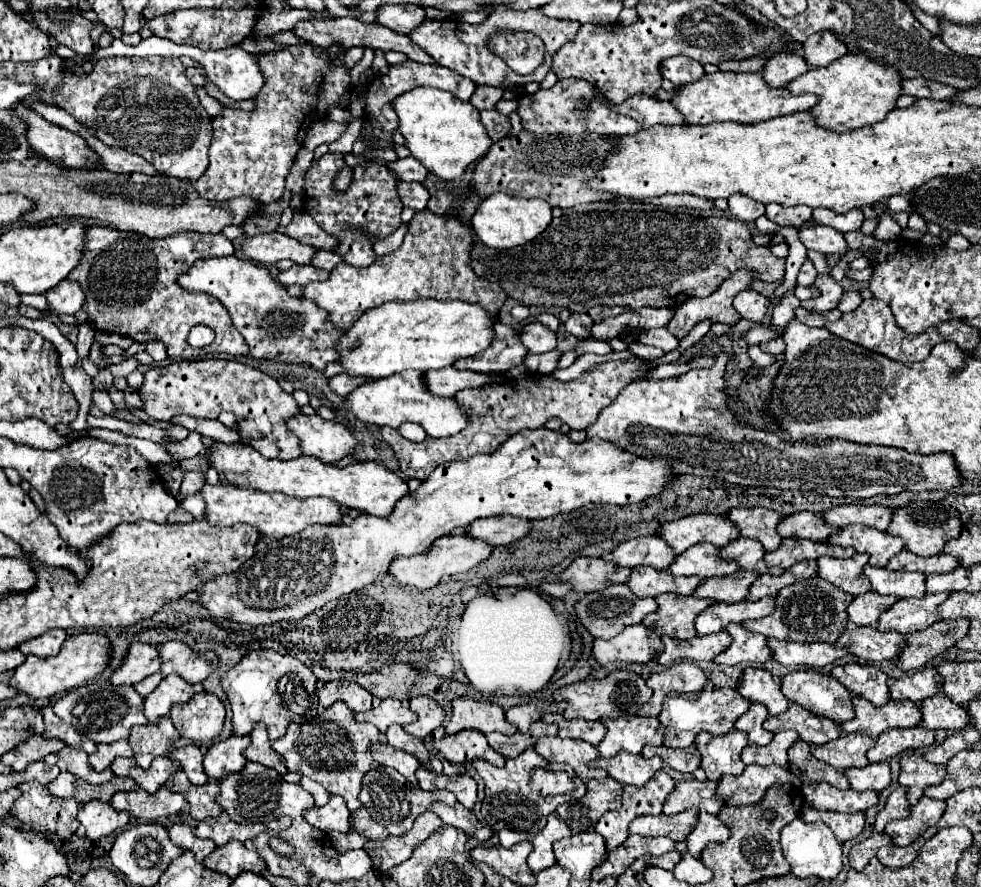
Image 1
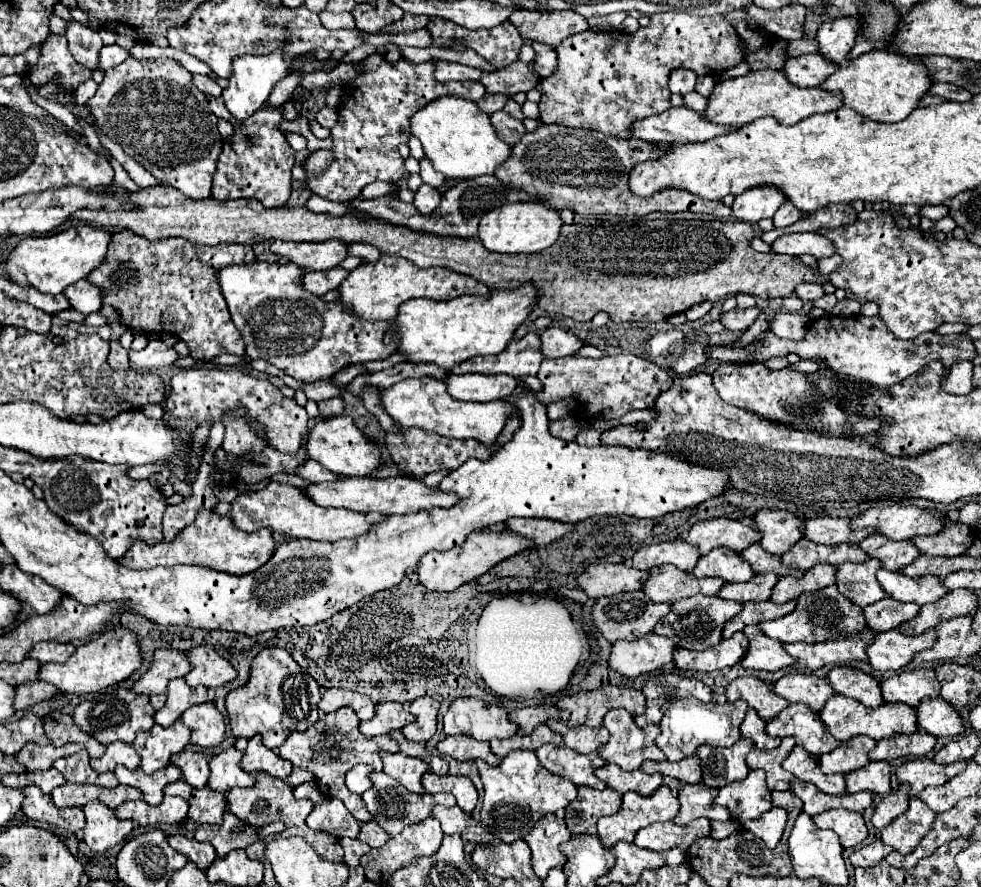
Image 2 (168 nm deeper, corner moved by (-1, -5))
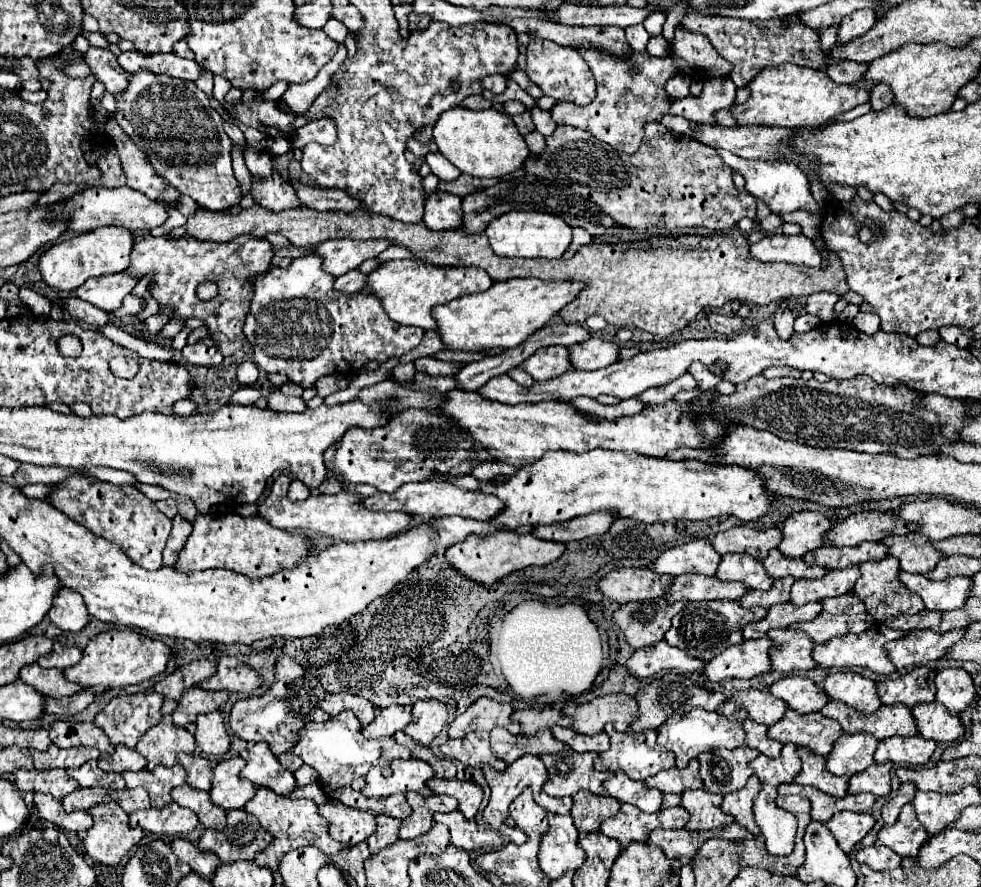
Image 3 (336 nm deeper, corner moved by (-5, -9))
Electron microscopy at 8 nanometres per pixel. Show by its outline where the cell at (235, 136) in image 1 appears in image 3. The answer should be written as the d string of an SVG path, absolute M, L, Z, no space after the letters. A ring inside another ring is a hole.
M277 172L267 180L253 178L251 196L255 198L257 204L261 204L263 208L273 210L273 212L301 206L301 202L297 202L297 198L293 194L293 188L289 186L289 182L283 180Z

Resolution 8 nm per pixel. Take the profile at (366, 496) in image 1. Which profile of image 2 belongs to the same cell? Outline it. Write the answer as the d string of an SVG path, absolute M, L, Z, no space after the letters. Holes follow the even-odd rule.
M345 476L335 482L313 482L301 488L309 500L321 506L343 506L355 512L379 512L379 514L415 514L421 510L433 510L437 506L449 508L457 502L455 494L439 492L437 488L427 488L421 480L411 480L407 476L399 478L373 478L373 476Z

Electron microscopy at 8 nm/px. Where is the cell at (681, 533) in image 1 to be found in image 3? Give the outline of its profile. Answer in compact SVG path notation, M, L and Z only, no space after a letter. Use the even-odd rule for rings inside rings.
M735 526L725 532L719 532L711 542L713 548L723 554L737 554L747 552L757 560L763 560L771 548L777 548L783 540L783 534L779 528L769 530L755 530L747 526Z

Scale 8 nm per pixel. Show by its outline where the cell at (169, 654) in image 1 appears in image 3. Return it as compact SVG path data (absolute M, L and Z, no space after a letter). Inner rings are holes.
M221 656L217 674L201 682L203 690L229 690L229 692L251 692L263 684L263 678L249 668L245 662L233 656Z

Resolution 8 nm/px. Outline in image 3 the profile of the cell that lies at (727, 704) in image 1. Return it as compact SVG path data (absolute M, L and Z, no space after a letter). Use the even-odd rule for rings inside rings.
M695 708L685 716L669 718L661 728L657 728L659 732L657 742L659 746L675 754L675 762L679 768L685 768L687 762L691 758L697 758L701 752L709 752L715 748L729 748L729 750L739 748L745 742L745 730L743 730L745 718L747 718L745 710L739 710L733 716L723 716L719 712L705 712L701 708Z

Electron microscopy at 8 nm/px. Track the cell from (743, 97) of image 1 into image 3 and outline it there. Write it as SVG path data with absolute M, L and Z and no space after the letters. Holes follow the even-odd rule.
M781 64L765 68L751 84L751 98L745 104L733 104L731 114L737 124L763 124L763 126L789 126L789 128L819 128L827 120L869 102L871 88L855 88L851 84L835 84L825 70L801 68Z

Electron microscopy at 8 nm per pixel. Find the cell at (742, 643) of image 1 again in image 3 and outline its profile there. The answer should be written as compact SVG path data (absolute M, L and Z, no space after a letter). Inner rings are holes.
M777 628L777 630L769 630L767 636L775 638L775 642L779 644L779 648L771 650L773 670L781 674L791 674L797 670L817 668L817 662L811 656L815 644L803 630Z

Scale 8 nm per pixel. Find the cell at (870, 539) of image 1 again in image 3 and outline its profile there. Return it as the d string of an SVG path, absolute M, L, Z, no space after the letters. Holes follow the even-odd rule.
M919 532L905 536L887 536L883 542L889 546L889 554L901 562L901 570L905 572L927 574L943 558L943 552L935 550L931 540Z

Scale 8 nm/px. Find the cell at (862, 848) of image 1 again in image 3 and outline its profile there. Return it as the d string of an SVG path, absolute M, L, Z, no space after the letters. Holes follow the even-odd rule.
M869 846L857 852L857 862L867 864L871 870L893 870L901 866L901 856L885 846Z

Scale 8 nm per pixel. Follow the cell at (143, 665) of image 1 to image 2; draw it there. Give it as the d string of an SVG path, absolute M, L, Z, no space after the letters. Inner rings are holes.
M155 650L151 668L133 684L135 694L167 694L167 682L183 678L189 672L189 662L179 650Z

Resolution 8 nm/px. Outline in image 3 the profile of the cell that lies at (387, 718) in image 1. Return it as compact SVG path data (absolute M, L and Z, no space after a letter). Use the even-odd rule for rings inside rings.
M389 706L381 708L375 714L375 720L367 726L363 726L365 738L381 738L381 736L393 736L399 730L405 730L405 726L413 722L411 710L405 706Z

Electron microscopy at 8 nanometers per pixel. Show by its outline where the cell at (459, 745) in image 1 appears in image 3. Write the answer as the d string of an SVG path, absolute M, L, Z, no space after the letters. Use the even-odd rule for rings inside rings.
M471 732L459 740L447 740L441 746L441 752L447 758L463 762L465 766L489 764L495 770L507 768L507 764L503 760L499 760L489 748L489 732Z

